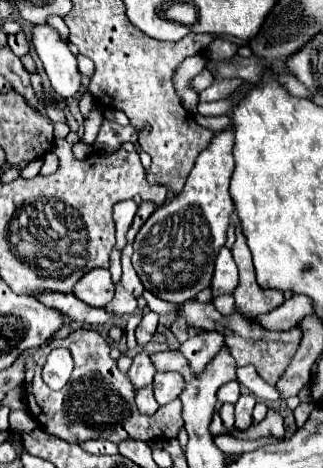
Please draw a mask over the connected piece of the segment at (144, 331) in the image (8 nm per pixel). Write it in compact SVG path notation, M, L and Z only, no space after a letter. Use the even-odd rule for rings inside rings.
M153 311L145 313L143 319L141 319L141 323L139 323L137 329L135 329L135 339L137 339L139 343L147 343L147 341L153 337L153 333L155 333L157 323L159 323L159 315L157 315L157 313L153 313Z

